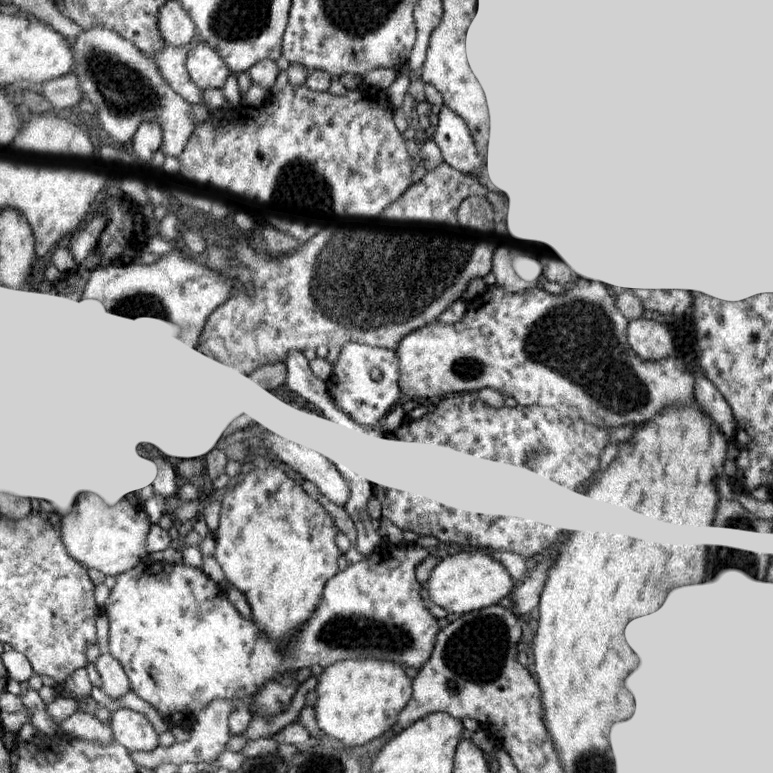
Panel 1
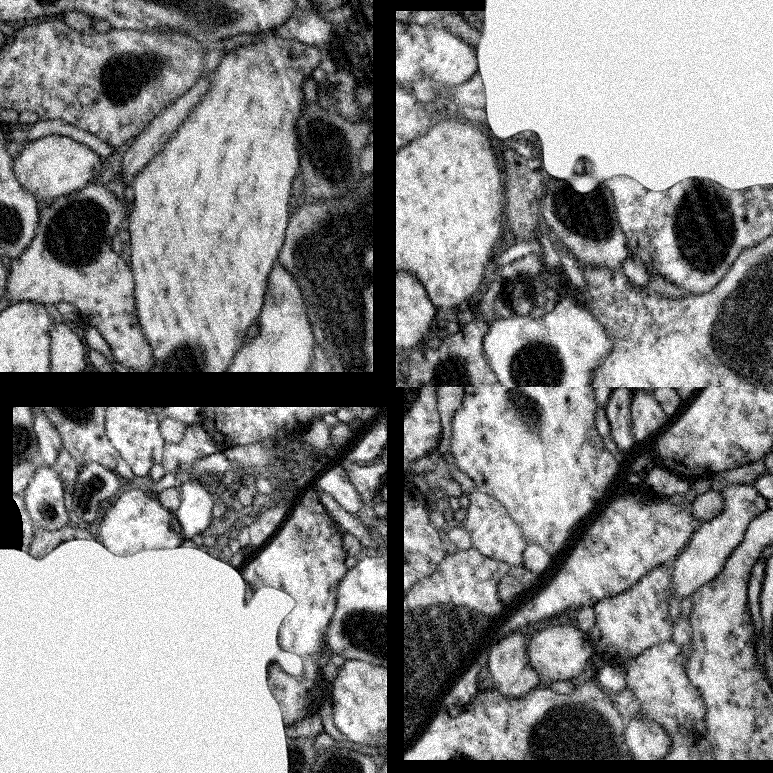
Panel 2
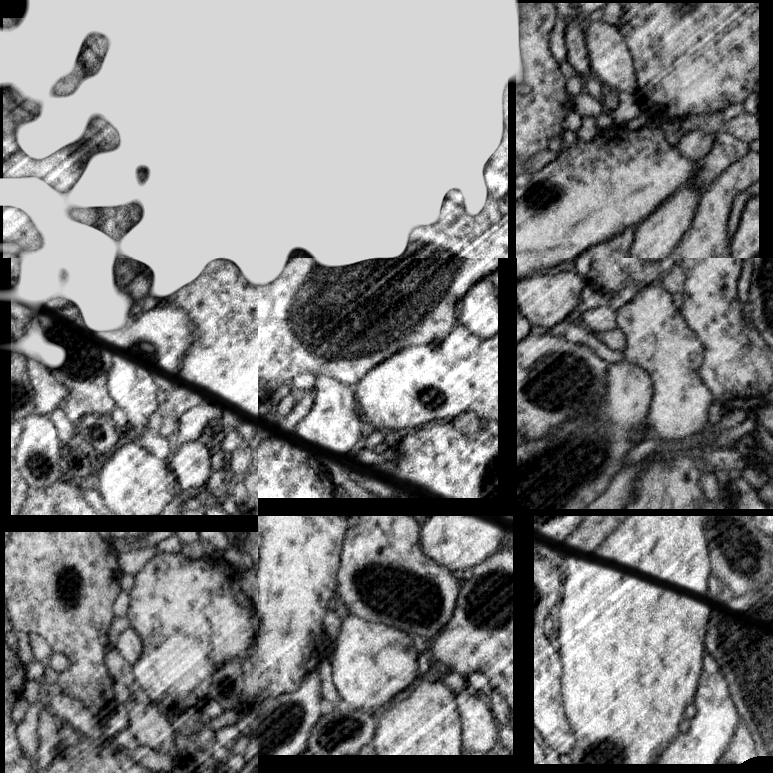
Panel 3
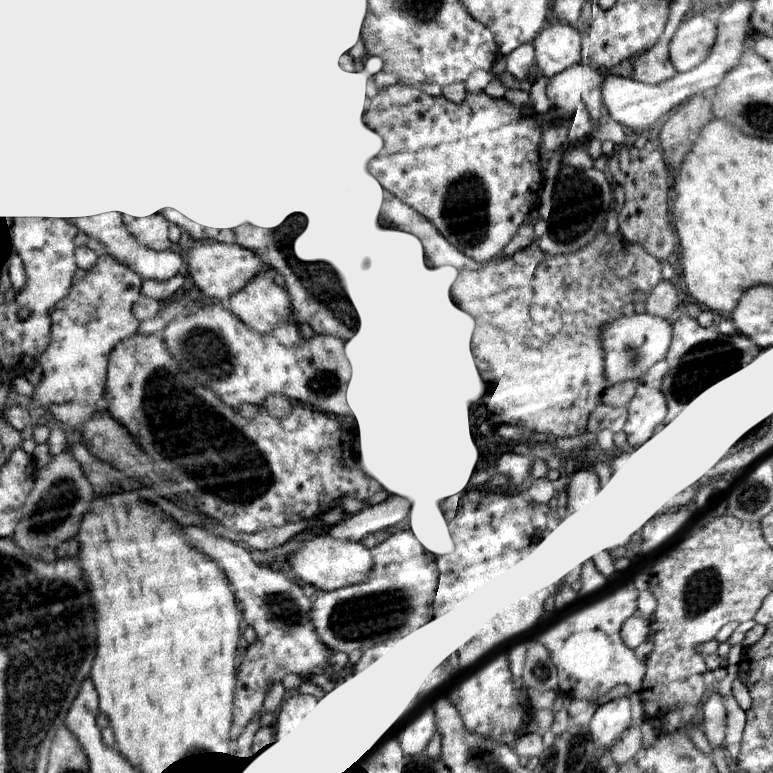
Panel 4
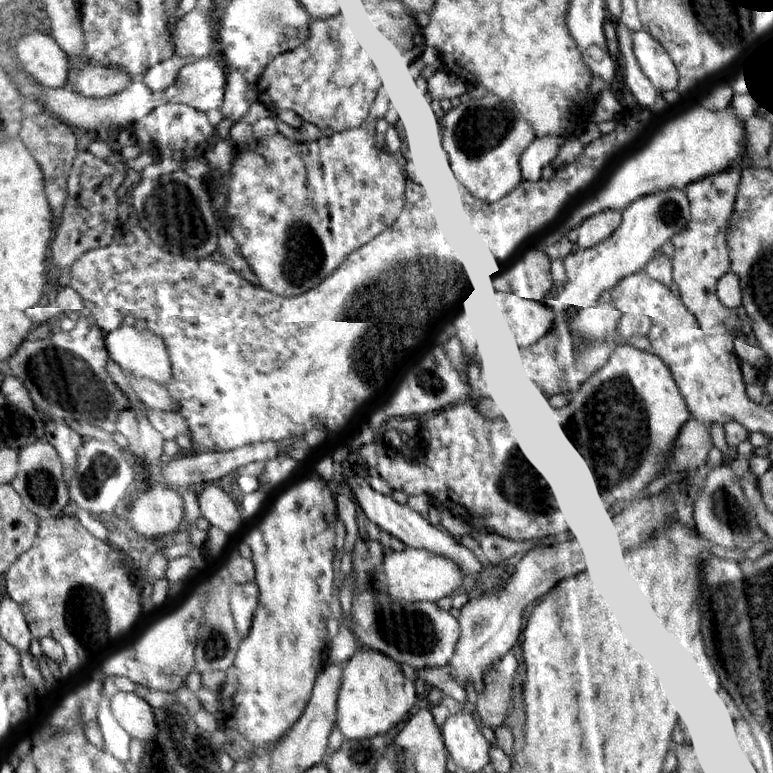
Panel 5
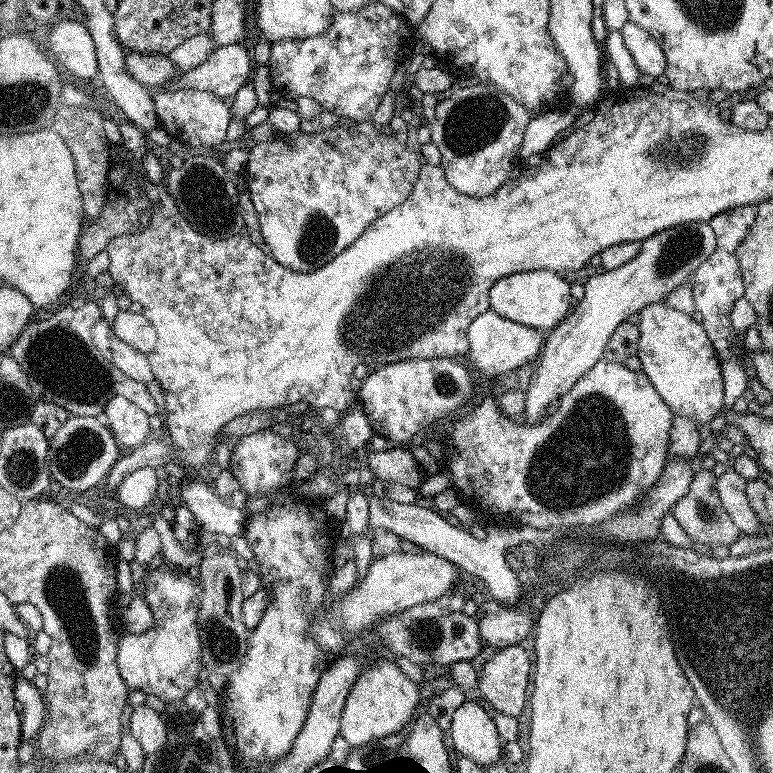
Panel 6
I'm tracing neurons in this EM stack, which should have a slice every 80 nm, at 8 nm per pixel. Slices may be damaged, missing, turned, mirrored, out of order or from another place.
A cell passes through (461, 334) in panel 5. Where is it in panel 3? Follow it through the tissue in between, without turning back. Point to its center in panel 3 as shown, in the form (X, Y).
(483, 312)

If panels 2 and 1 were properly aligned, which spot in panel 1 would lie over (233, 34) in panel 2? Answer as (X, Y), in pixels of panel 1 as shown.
(646, 414)

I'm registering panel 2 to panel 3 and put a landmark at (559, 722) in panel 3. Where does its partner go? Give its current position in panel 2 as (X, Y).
(130, 336)

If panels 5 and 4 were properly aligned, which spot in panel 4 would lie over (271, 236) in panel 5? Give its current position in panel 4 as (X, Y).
(491, 200)

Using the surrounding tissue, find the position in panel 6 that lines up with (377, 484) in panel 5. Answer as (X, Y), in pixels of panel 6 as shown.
(389, 493)

